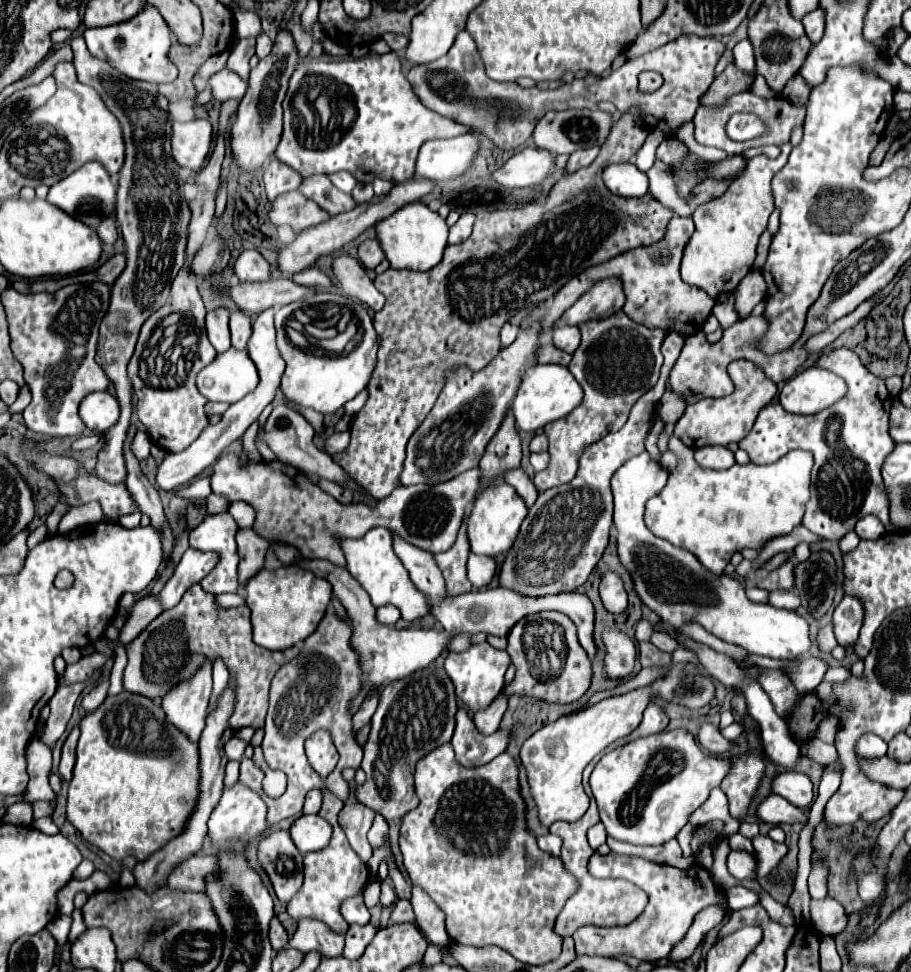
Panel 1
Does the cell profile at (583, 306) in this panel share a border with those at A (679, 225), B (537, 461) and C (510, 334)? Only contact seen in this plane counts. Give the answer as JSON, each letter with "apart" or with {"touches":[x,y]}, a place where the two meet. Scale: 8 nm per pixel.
{"A":{"touches":[594,286]},"B":"apart","C":"apart"}

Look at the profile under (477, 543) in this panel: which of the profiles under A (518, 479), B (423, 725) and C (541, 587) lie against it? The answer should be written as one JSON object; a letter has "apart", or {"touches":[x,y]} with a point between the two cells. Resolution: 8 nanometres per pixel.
{"A":{"touches":[517,493]},"B":"apart","C":{"touches":[518,532]}}

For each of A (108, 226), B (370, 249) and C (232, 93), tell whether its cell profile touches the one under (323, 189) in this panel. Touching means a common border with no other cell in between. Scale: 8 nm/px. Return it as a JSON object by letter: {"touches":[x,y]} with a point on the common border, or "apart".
{"A":"apart","B":"apart","C":"apart"}

